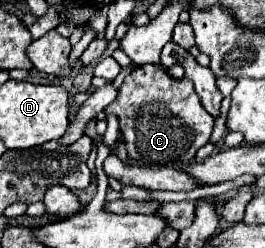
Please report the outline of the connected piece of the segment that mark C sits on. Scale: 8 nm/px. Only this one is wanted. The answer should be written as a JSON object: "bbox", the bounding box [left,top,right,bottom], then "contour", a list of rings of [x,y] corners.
{"bbox":[107,64,213,170],"contour":[[[153,64],[137,66],[137,70],[125,78],[117,100],[107,108],[107,112],[117,114],[127,154],[133,162],[141,160],[149,166],[173,166],[181,170],[181,166],[189,164],[197,150],[211,138],[213,118],[201,106],[193,82],[189,82],[189,78],[175,80],[163,68]]]}

